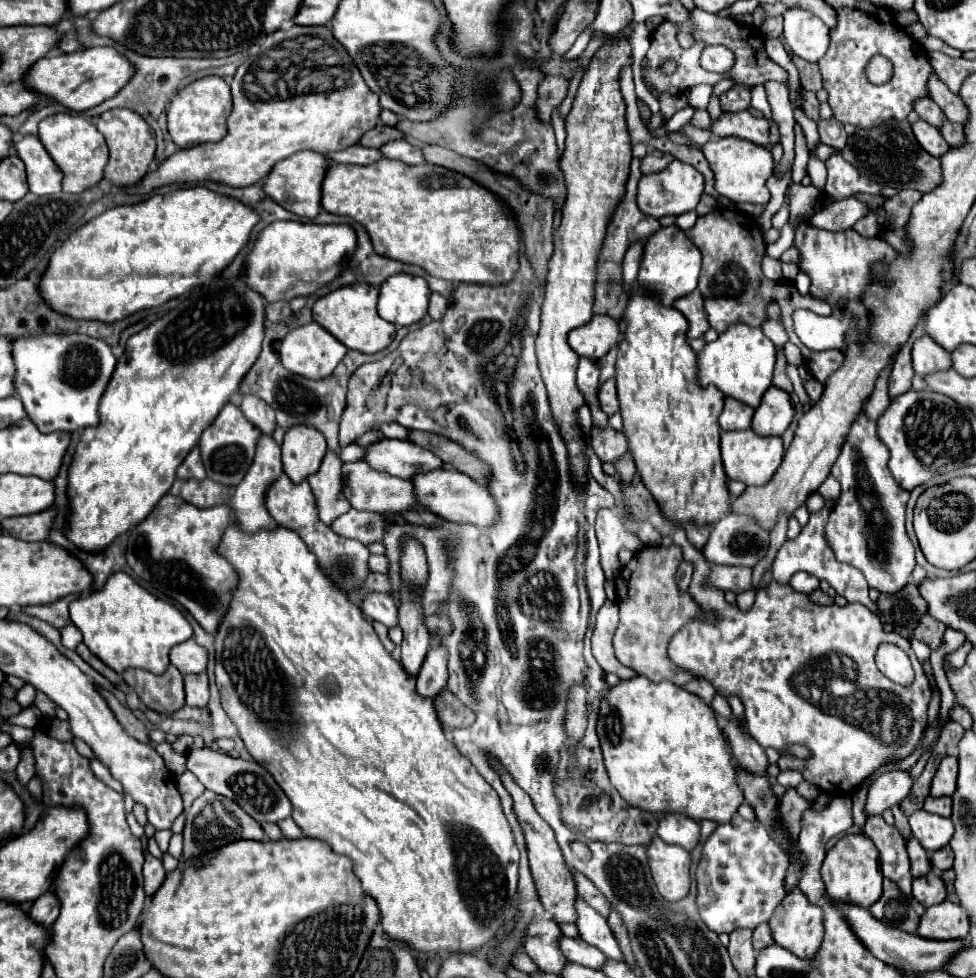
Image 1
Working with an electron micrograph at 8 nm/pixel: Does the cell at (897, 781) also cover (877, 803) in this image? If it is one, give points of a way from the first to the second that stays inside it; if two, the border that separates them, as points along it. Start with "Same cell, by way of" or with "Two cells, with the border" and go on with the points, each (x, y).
Same cell, by way of (896, 790), (878, 799)

